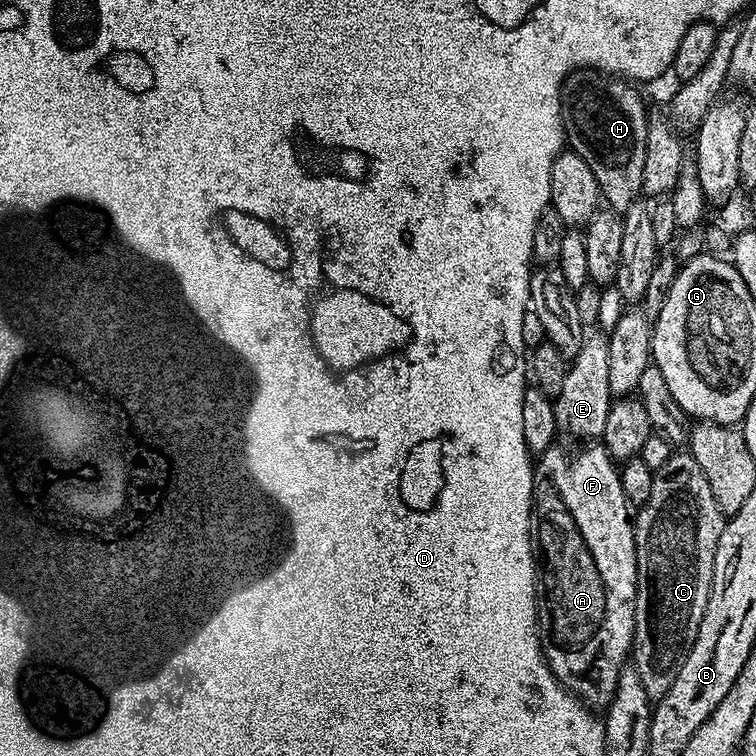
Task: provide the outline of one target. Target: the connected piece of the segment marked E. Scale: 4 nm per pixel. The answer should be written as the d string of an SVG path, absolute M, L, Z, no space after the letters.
M598 328L585 329L580 352L572 359L567 376L553 401L556 425L563 433L565 431L585 440L594 440L603 435L609 406L614 399L610 391L608 354L607 335Z

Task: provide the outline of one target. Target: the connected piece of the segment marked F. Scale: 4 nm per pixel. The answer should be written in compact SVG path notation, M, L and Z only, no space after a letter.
M592 442L580 452L572 461L564 457L562 449L551 446L539 453L538 464L548 468L548 483L566 502L566 510L570 510L572 524L576 524L576 536L580 536L580 544L584 544L584 552L588 552L588 560L593 560L596 566L596 580L600 584L632 584L633 594L637 594L637 550L635 525L633 519L628 516L628 504L624 501L624 484L616 473L617 465L611 456L604 451L599 443Z

